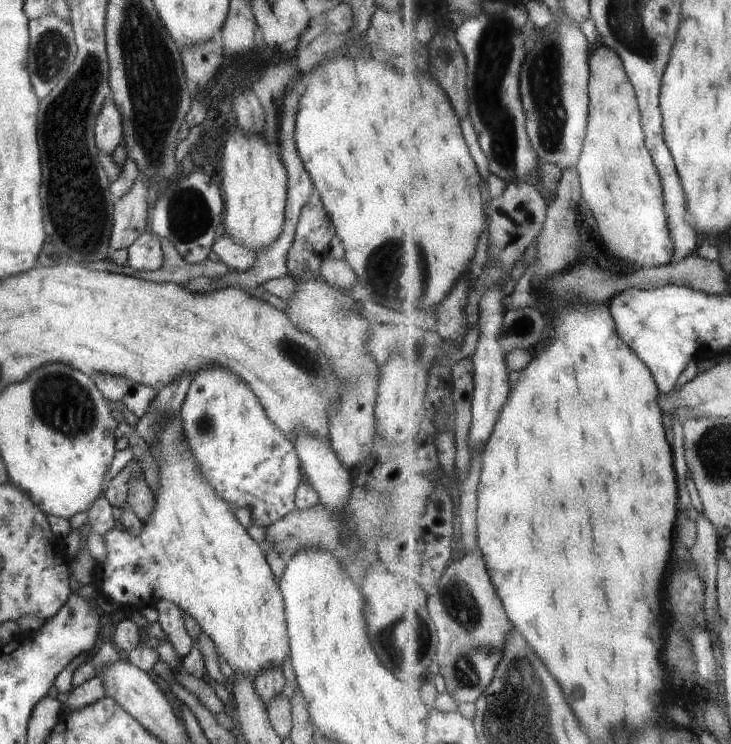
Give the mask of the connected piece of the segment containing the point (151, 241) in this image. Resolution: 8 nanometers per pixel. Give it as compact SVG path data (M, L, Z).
M147 229L135 242L127 249L127 265L135 271L158 270L164 262L163 251L160 238Z

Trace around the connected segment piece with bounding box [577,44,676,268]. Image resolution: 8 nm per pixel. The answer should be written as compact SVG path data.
M598 45L592 51L591 58L591 114L589 119L588 138L586 138L582 157L579 161L583 198L592 206L604 242L610 244L618 258L642 267L664 267L675 260L676 246L670 232L670 222L666 214L664 184L654 162L654 156L646 144L643 113L637 98L637 90L630 81L622 58L608 46Z

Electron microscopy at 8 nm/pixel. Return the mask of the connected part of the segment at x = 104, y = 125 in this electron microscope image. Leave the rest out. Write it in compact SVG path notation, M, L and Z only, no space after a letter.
M109 97L104 100L101 112L95 120L95 142L97 148L112 156L122 142L122 118L116 104Z

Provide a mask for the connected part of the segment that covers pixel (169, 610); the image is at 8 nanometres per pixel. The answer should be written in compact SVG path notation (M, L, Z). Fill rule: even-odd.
M159 601L155 607L158 610L156 628L161 635L172 643L172 646L183 660L196 644L192 642L192 638L187 634L185 614L169 601Z

